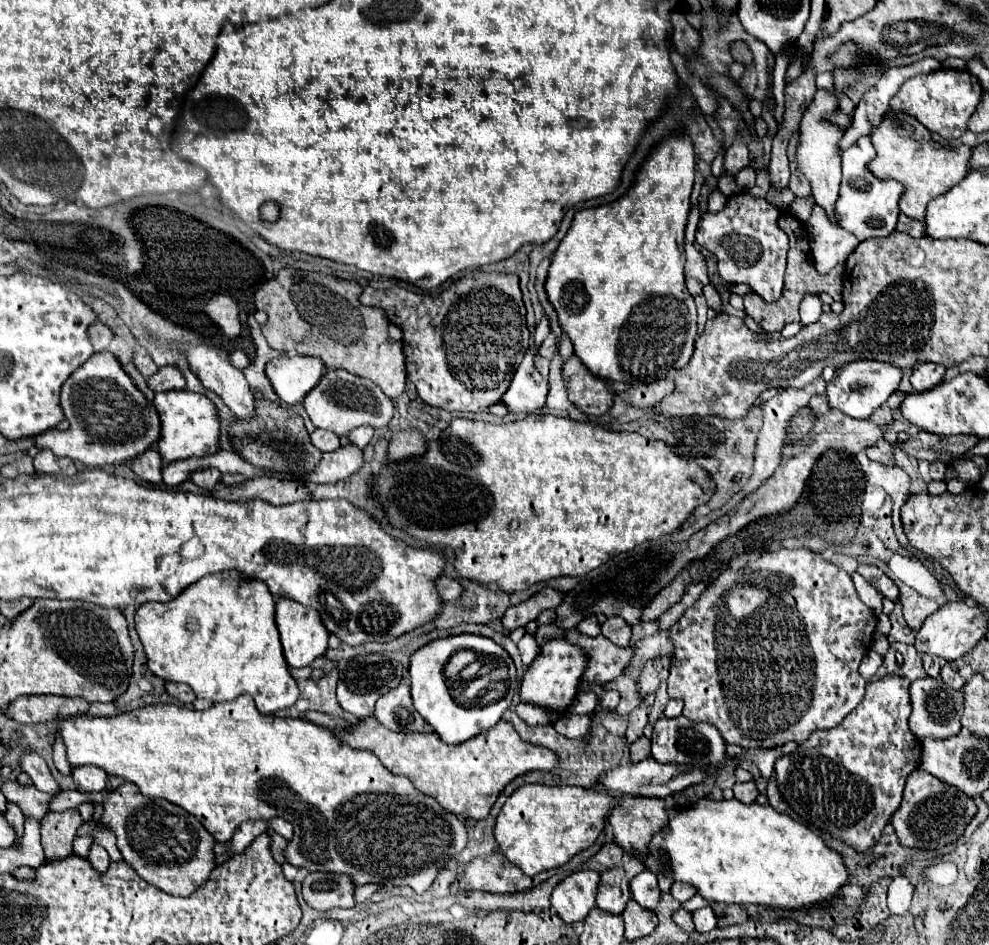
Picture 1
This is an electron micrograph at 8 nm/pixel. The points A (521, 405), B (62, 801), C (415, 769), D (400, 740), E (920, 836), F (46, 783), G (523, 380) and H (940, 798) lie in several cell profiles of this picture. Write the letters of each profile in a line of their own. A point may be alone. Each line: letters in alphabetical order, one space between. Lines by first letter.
A G
B
C D
E H
F

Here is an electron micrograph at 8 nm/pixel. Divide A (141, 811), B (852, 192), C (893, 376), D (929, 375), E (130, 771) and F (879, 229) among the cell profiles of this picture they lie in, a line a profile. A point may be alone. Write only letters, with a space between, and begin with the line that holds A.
A
B F
C
D
E

